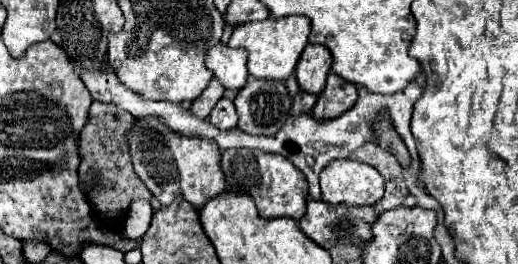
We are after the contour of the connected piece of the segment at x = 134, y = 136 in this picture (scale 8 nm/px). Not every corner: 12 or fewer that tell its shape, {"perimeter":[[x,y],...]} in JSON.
{"perimeter":[[157,116],[127,142],[137,176],[171,204],[195,208],[225,190],[221,150]]}

